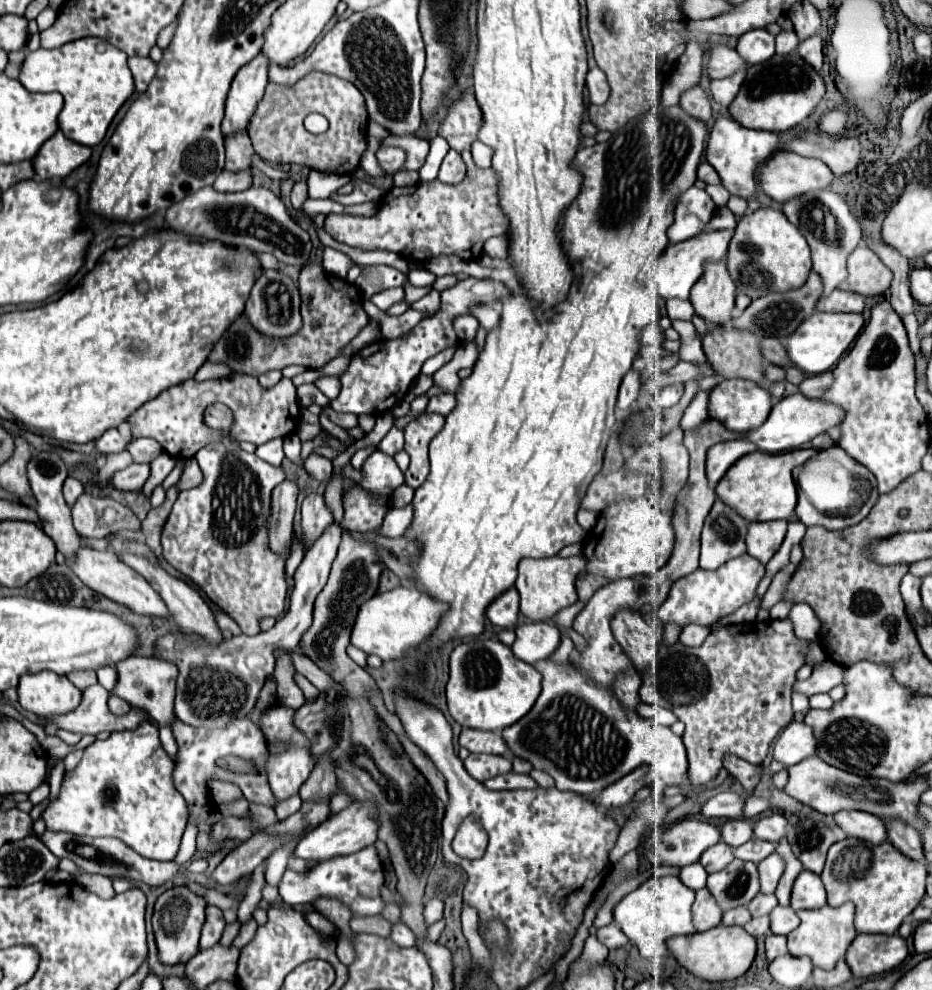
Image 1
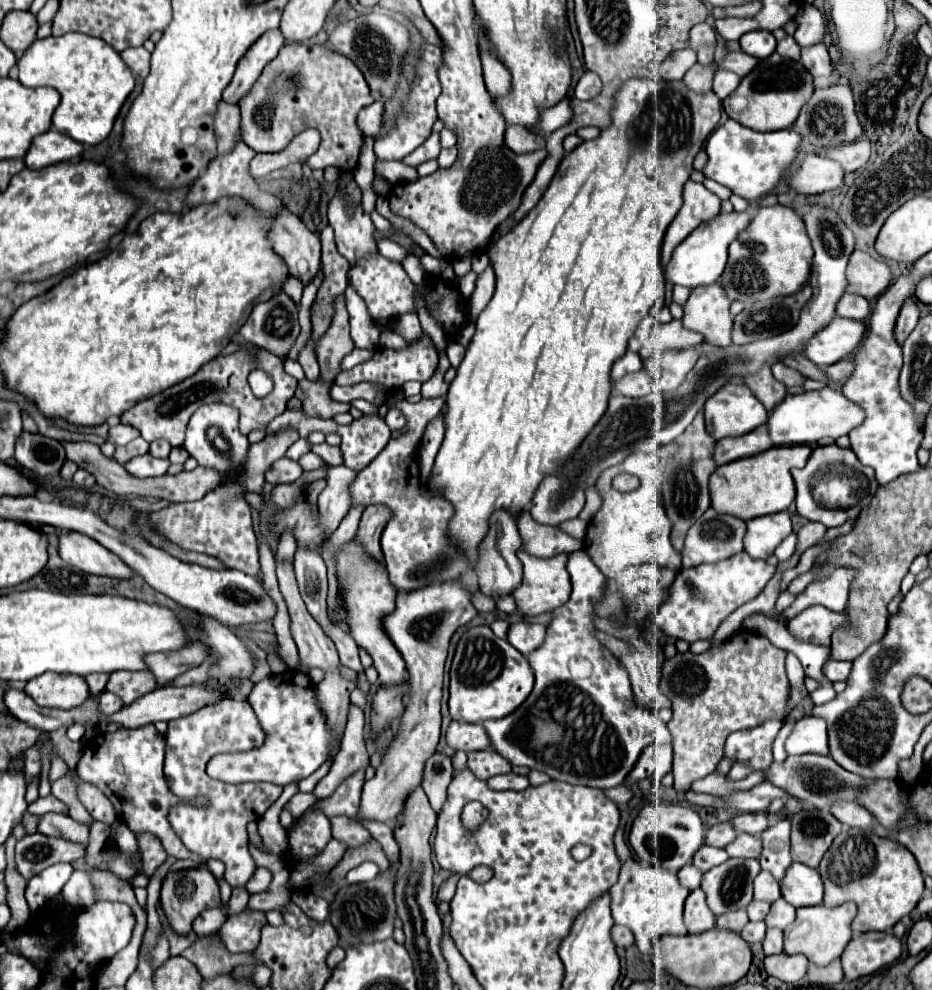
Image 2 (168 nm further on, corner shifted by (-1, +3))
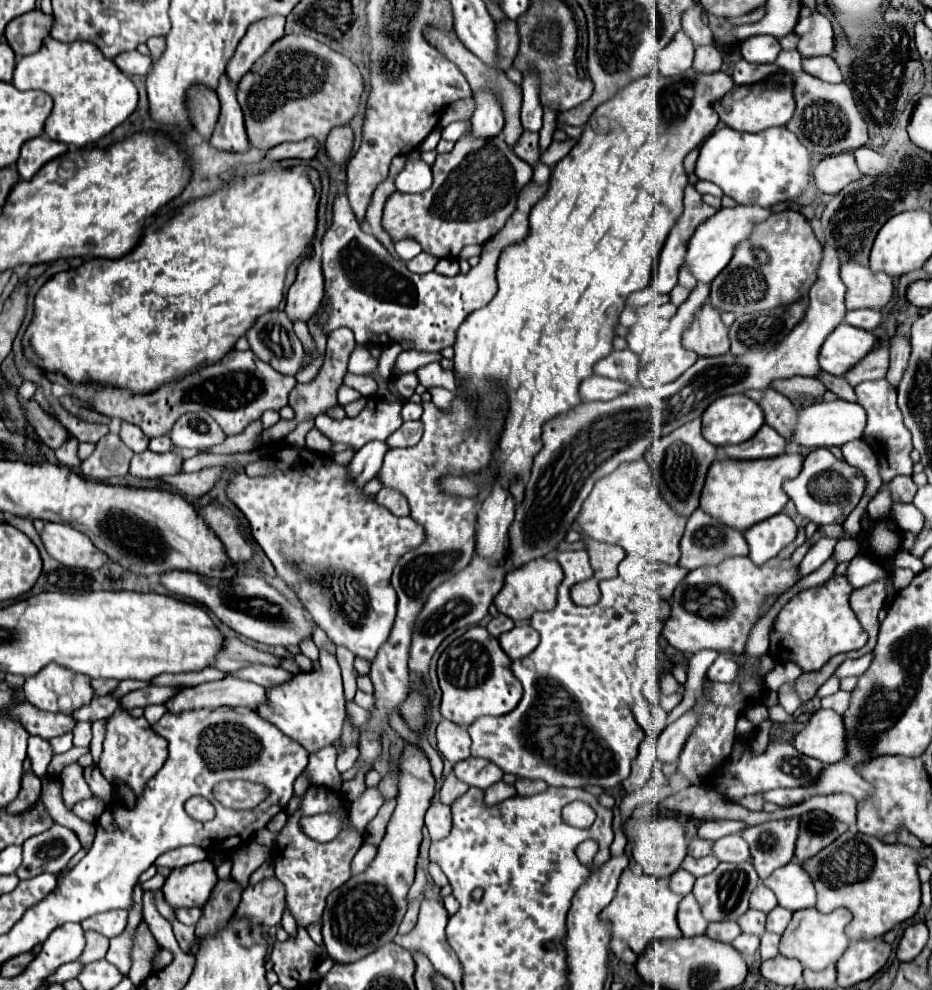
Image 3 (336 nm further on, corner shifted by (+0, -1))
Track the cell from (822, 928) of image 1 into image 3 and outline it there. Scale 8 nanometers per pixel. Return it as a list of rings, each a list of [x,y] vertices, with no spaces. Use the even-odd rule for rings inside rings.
[[[816,908],[796,910],[792,916],[790,926],[782,934],[780,940],[780,954],[786,958],[796,958],[802,962],[804,968],[810,970],[824,970],[830,964],[836,964],[838,958],[848,948],[848,938],[844,934],[844,928],[852,920],[852,912],[846,908],[836,908],[830,914],[822,914]]]

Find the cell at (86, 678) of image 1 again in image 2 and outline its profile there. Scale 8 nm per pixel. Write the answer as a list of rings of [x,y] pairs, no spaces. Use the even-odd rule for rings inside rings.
[[[89,674],[89,676],[85,676],[85,680],[89,684],[91,694],[99,694],[101,690],[105,690],[105,684],[109,680],[109,674]]]

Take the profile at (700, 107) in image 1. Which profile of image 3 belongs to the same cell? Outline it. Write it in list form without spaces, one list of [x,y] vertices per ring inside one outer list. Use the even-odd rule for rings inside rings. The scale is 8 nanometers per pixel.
[[[698,46],[694,56],[694,72],[698,74],[712,74],[718,72],[722,66],[722,56],[716,46]]]

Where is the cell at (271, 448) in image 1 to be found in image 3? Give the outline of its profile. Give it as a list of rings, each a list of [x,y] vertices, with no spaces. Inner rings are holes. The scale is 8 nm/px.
[[[372,396],[368,398],[366,408],[356,416],[356,418],[344,418],[344,420],[332,420],[330,416],[322,414],[316,418],[314,426],[334,444],[346,444],[348,450],[358,452],[364,444],[372,442],[372,440],[386,440],[392,432],[396,432],[402,426],[402,418],[400,418],[400,410],[402,410],[402,402],[386,402],[384,398]]]

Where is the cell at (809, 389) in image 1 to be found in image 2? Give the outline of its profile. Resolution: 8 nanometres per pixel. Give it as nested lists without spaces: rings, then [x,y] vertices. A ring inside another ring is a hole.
[[[845,358],[845,360],[841,360],[841,362],[837,362],[837,364],[831,364],[829,368],[825,368],[825,372],[829,374],[829,378],[831,378],[833,382],[837,382],[839,386],[843,386],[843,384],[847,382],[847,378],[849,378],[849,374],[851,374],[853,368],[855,368],[853,360],[851,360],[851,358]]]

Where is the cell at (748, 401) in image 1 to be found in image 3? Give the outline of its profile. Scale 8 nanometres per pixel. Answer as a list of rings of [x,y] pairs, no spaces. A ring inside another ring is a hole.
[[[744,394],[722,396],[702,416],[702,436],[714,446],[750,440],[764,424],[762,408]]]

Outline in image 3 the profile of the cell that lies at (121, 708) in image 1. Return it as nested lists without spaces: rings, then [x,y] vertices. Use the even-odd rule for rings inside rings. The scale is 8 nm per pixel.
[[[96,696],[88,706],[82,706],[82,710],[76,710],[72,716],[76,720],[94,722],[94,720],[110,718],[118,708],[120,708],[120,702],[114,696]]]

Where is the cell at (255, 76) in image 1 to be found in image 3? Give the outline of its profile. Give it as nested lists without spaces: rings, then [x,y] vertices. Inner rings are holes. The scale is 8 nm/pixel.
[[[264,18],[262,22],[250,26],[246,36],[238,44],[234,58],[230,60],[230,66],[226,68],[228,80],[234,86],[238,86],[238,82],[252,70],[254,62],[262,58],[262,54],[266,54],[266,50],[282,36],[284,36],[284,18]]]

